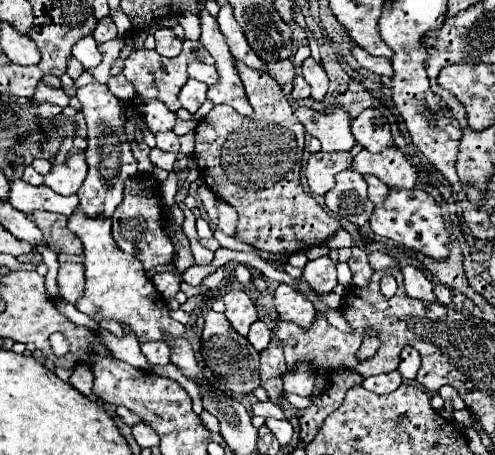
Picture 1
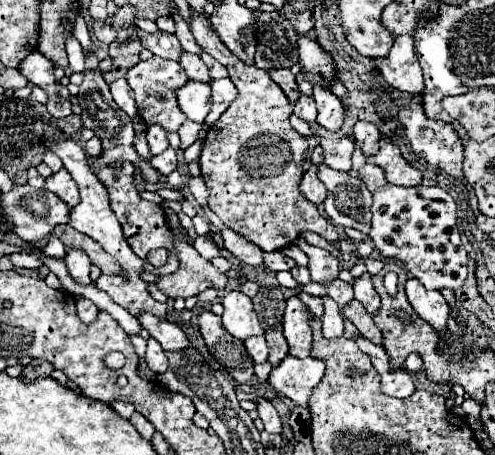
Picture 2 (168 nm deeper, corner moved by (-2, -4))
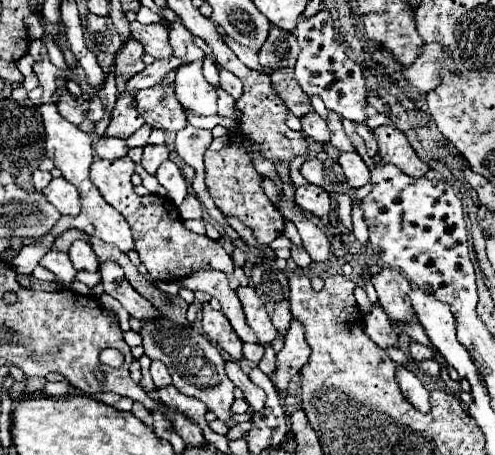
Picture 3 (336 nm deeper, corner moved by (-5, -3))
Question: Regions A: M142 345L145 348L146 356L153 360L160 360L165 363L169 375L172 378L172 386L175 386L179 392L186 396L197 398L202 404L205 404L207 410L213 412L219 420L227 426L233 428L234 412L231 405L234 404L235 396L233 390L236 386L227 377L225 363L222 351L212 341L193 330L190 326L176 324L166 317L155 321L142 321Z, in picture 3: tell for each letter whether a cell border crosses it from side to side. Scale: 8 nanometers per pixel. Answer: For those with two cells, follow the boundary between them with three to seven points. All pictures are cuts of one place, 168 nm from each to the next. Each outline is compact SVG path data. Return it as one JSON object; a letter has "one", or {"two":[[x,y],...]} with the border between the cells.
{"A":"one"}

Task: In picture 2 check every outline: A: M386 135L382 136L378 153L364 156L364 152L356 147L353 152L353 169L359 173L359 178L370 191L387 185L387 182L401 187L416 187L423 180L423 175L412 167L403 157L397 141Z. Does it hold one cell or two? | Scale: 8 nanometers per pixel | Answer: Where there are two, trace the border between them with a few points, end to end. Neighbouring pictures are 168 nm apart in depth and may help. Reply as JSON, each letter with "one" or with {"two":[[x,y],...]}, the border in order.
{"A":{"two":[[367,156],[366,159],[370,163],[375,163],[383,171],[387,181]]}}

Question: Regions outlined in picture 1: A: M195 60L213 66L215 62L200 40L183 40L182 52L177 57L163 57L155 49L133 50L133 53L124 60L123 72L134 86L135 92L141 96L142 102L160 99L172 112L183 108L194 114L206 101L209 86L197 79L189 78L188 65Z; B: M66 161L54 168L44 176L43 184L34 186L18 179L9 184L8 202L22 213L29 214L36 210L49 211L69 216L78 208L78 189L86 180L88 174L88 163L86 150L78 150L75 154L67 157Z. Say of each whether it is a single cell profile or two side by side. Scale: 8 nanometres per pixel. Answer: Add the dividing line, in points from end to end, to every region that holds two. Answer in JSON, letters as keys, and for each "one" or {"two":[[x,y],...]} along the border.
{"A":{"two":[[188,77],[177,94],[178,103],[181,107]]},"B":{"two":[[43,184],[60,194],[76,194]]}}

